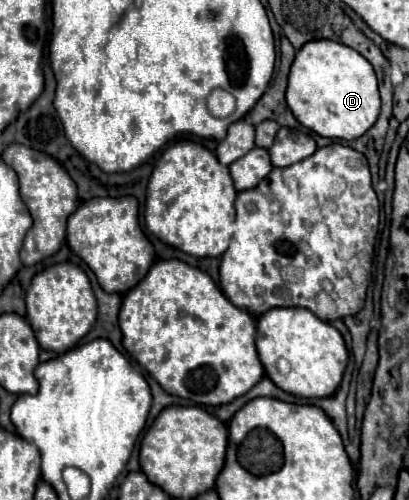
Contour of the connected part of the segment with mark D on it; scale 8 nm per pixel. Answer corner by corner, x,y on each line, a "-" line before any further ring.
307,42
289,72
287,106
297,122
323,138
355,140
377,120
381,100
373,66
355,50
339,42

